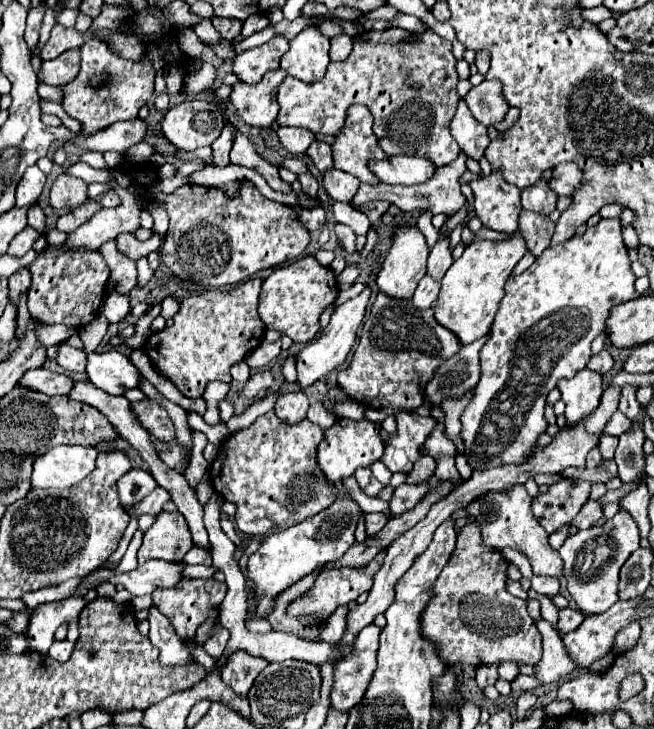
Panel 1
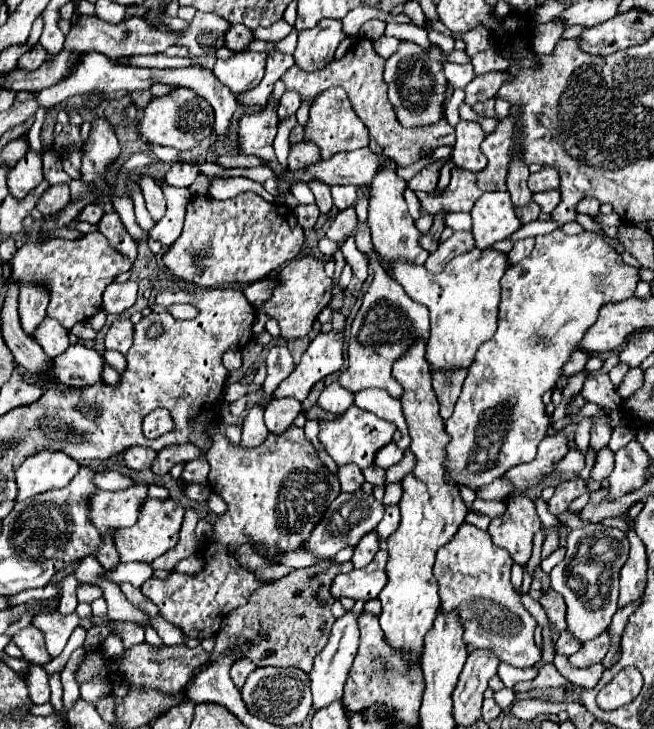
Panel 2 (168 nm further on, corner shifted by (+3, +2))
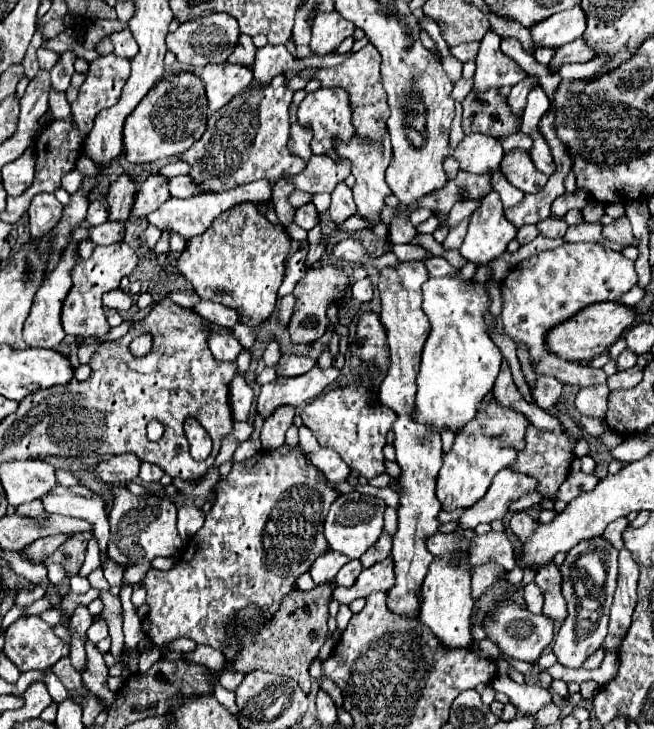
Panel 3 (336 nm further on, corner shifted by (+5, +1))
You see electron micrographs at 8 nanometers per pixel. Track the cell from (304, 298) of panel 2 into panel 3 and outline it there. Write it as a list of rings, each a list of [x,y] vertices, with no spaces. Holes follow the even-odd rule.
[[[322,264],[322,266],[314,266],[314,268],[306,270],[306,276],[296,284],[296,288],[292,292],[294,298],[296,298],[294,314],[292,314],[290,324],[288,324],[288,332],[290,332],[292,342],[310,344],[310,342],[318,340],[326,332],[326,328],[330,324],[328,318],[326,318],[326,308],[332,302],[342,304],[352,296],[350,290],[348,290],[348,284],[350,284],[350,278],[340,266]]]

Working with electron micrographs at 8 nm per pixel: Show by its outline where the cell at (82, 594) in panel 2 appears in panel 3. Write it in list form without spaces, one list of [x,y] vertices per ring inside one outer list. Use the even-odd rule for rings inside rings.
[[[72,576],[72,578],[70,578],[70,590],[72,590],[74,594],[86,594],[90,588],[92,588],[92,586],[90,586],[88,578],[82,578],[82,576]]]

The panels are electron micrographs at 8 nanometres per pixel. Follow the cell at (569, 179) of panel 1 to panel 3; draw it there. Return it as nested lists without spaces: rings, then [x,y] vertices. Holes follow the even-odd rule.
[[[508,152],[502,160],[502,172],[506,174],[506,180],[524,194],[534,194],[548,182],[548,176],[536,170],[536,166],[532,164],[528,152]]]

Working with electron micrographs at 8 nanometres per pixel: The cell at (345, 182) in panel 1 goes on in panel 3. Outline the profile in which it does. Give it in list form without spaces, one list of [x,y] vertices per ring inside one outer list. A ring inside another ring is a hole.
[[[340,182],[336,186],[336,190],[332,192],[332,204],[330,204],[328,212],[336,224],[342,224],[344,220],[348,220],[350,216],[356,214],[356,202],[354,202],[352,190],[344,182]]]

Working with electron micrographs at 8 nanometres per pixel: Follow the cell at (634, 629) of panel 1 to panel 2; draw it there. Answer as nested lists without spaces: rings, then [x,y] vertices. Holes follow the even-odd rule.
[[[602,633],[596,641],[584,643],[576,655],[570,655],[570,665],[574,665],[574,667],[590,667],[590,665],[596,665],[596,663],[600,663],[604,659],[608,647],[610,647],[608,635]]]

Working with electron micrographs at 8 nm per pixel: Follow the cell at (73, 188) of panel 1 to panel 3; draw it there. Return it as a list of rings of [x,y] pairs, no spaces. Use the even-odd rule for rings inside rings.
[[[38,194],[28,208],[28,216],[30,234],[32,238],[38,238],[42,234],[48,234],[56,226],[62,216],[62,204],[56,200],[54,194]]]

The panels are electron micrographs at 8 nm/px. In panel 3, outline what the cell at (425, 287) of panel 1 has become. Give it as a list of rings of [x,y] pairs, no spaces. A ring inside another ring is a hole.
[[[464,220],[462,224],[450,228],[450,232],[448,232],[446,240],[442,242],[442,246],[444,246],[446,250],[458,250],[458,248],[462,246],[462,238],[466,236],[466,230],[468,230],[468,220]]]

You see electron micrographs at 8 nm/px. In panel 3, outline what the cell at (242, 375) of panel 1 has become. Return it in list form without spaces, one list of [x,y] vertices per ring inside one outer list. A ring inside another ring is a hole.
[[[212,326],[212,334],[210,334],[210,350],[214,354],[216,360],[220,362],[234,362],[236,356],[240,354],[242,346],[240,342],[234,338],[232,330],[230,328],[224,328],[224,326]]]

